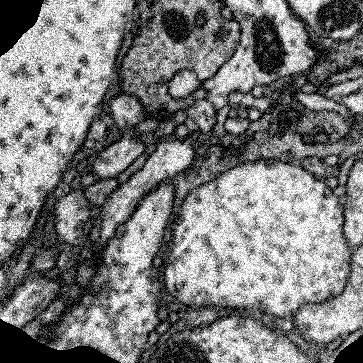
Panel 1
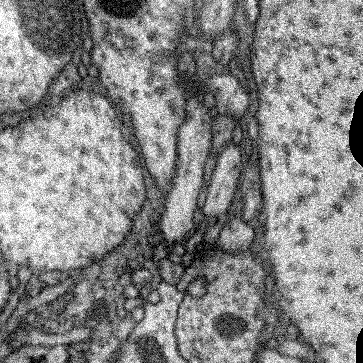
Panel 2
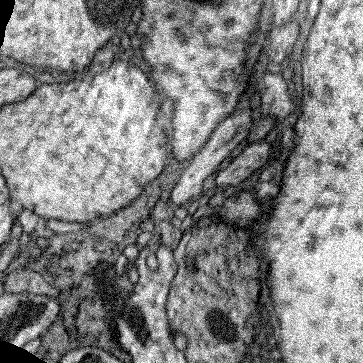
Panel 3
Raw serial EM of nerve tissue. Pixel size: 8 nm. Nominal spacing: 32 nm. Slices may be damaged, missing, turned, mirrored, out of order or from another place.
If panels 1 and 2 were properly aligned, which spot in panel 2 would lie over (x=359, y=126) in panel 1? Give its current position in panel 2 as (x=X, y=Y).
(x=21, y=336)

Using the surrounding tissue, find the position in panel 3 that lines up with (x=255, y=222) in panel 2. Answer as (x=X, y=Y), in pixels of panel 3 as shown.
(x=264, y=203)

